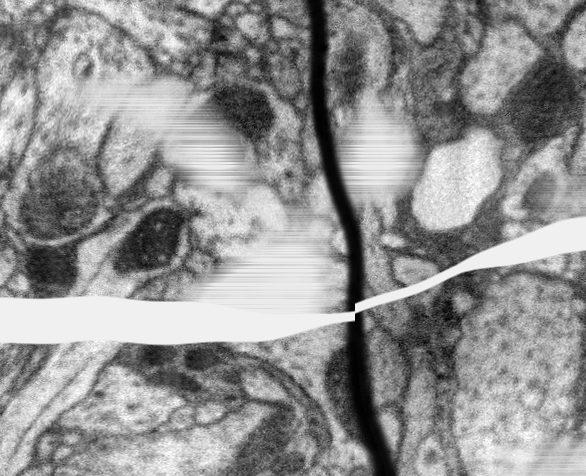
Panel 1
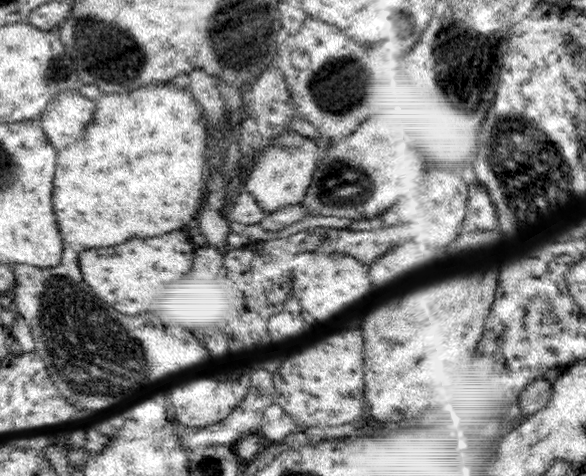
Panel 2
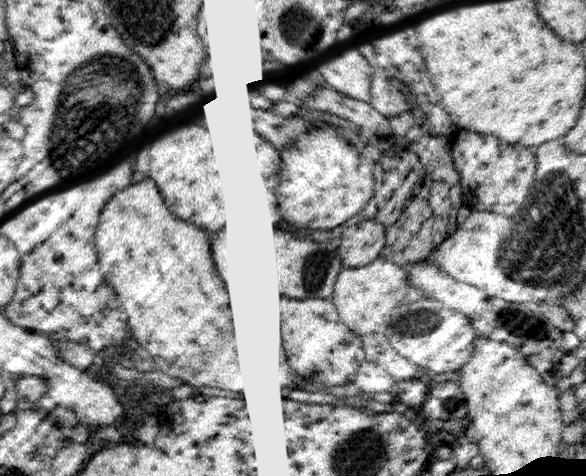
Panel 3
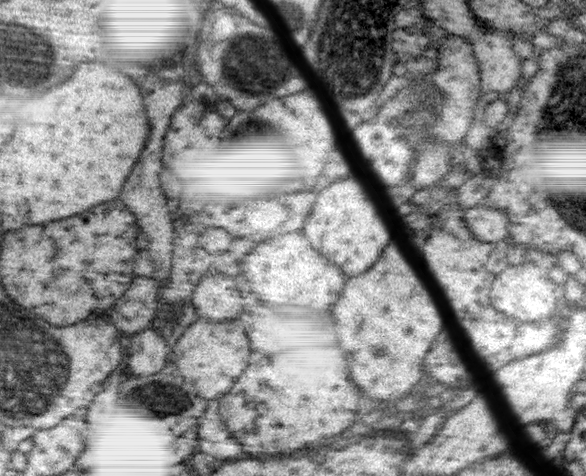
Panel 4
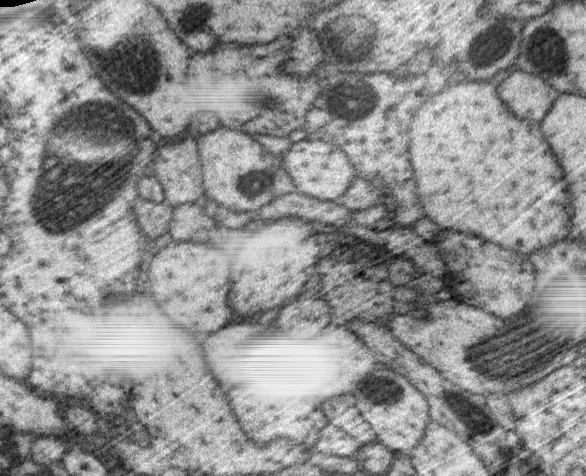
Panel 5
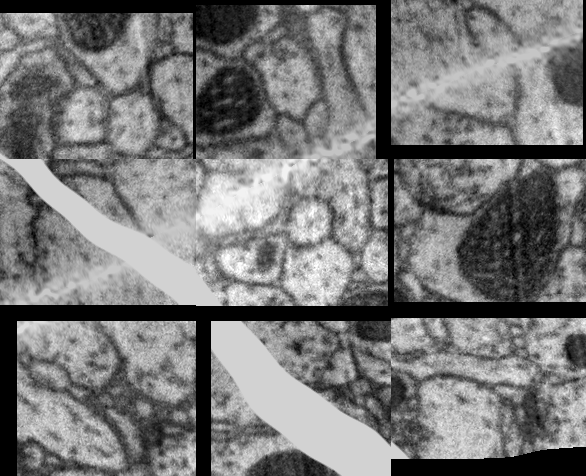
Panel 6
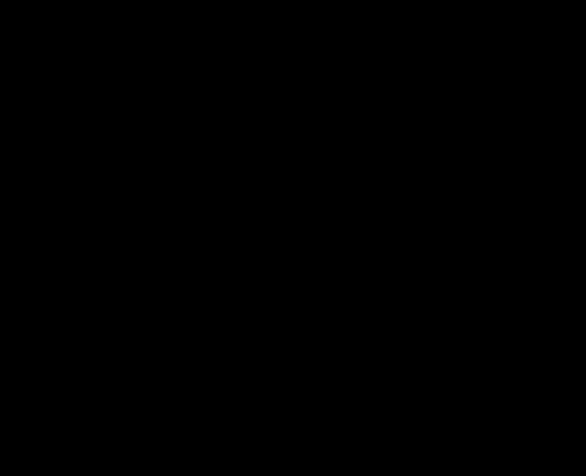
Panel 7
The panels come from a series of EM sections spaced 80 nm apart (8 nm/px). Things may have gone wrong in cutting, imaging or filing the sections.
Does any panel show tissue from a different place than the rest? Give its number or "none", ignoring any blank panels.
1

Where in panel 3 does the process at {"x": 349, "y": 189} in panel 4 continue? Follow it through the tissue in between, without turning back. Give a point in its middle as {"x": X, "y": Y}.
{"x": 194, "y": 166}

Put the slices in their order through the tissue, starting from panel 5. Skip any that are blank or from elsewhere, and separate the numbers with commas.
5, 3, 2, 6, 4

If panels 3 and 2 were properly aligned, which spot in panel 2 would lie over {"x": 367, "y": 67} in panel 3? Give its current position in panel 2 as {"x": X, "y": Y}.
{"x": 255, "y": 184}

